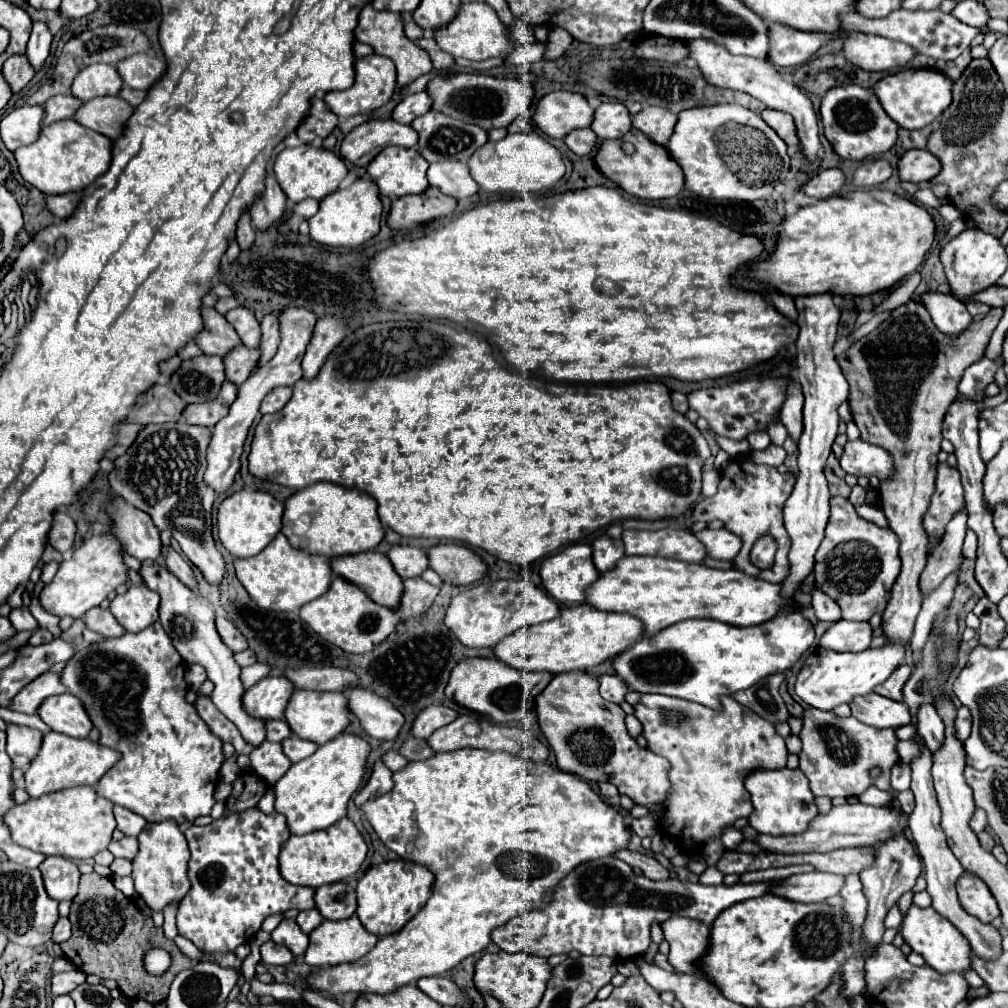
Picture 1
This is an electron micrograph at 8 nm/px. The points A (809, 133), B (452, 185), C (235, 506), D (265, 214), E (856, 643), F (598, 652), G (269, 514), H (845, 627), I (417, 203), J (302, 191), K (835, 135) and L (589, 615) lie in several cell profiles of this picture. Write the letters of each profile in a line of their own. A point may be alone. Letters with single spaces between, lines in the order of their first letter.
A
B
C G
D
E H
F L
I
J
K

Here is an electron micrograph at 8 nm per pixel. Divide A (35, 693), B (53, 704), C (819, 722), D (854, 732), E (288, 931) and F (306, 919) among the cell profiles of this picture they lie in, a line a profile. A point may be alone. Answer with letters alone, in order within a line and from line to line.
A
B
C D
E
F

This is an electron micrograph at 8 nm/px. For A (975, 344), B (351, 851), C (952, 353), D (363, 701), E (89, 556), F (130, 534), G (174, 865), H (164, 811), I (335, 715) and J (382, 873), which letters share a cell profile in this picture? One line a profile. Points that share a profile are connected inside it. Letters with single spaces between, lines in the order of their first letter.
A C
B
D
E
F
G
H
I
J

